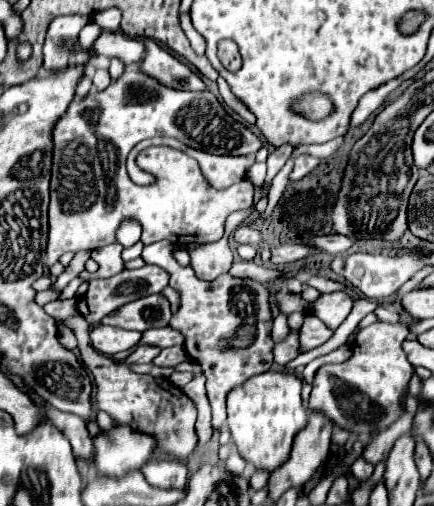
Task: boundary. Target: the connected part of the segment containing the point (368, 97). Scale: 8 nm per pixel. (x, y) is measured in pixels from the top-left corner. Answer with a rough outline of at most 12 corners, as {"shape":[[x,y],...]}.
{"shape":[[409,74],[373,88],[359,100],[351,126],[365,122]]}

